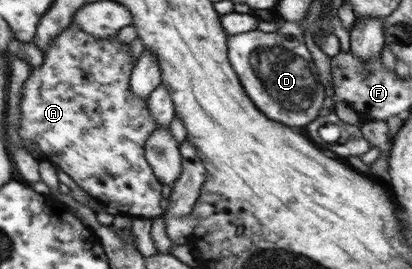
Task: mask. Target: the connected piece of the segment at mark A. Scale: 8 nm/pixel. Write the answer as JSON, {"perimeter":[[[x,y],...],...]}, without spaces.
{"perimeter":[[[70,23],[44,52],[42,65],[31,67],[22,89],[17,131],[21,139],[38,144],[44,159],[66,172],[102,206],[115,205],[127,216],[152,218],[164,214],[160,202],[168,195],[168,189],[156,178],[145,157],[145,142],[155,131],[156,123],[147,100],[134,96],[131,91],[129,82],[136,62],[131,61],[129,48],[130,44],[117,40],[117,34],[110,38],[94,38]]]}

